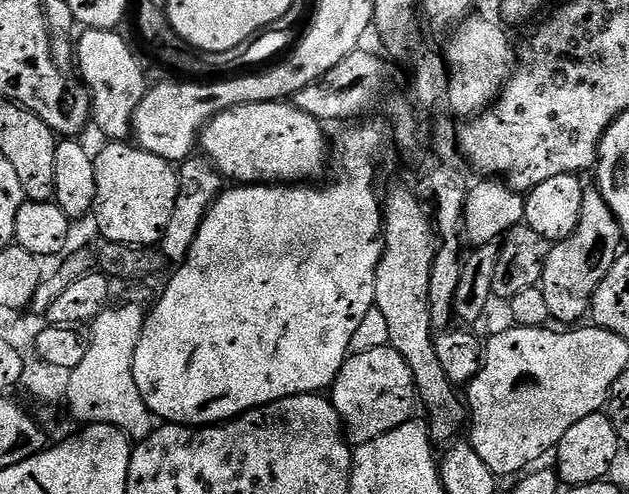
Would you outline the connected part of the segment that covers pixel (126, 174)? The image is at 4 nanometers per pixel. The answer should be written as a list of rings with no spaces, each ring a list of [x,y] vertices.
[[[110,141],[105,145],[107,147],[102,152],[94,155],[96,201],[92,219],[98,222],[98,231],[103,235],[101,238],[107,243],[122,243],[125,247],[153,248],[161,244],[168,221],[172,221],[172,209],[176,209],[178,172],[175,164],[126,141]]]

